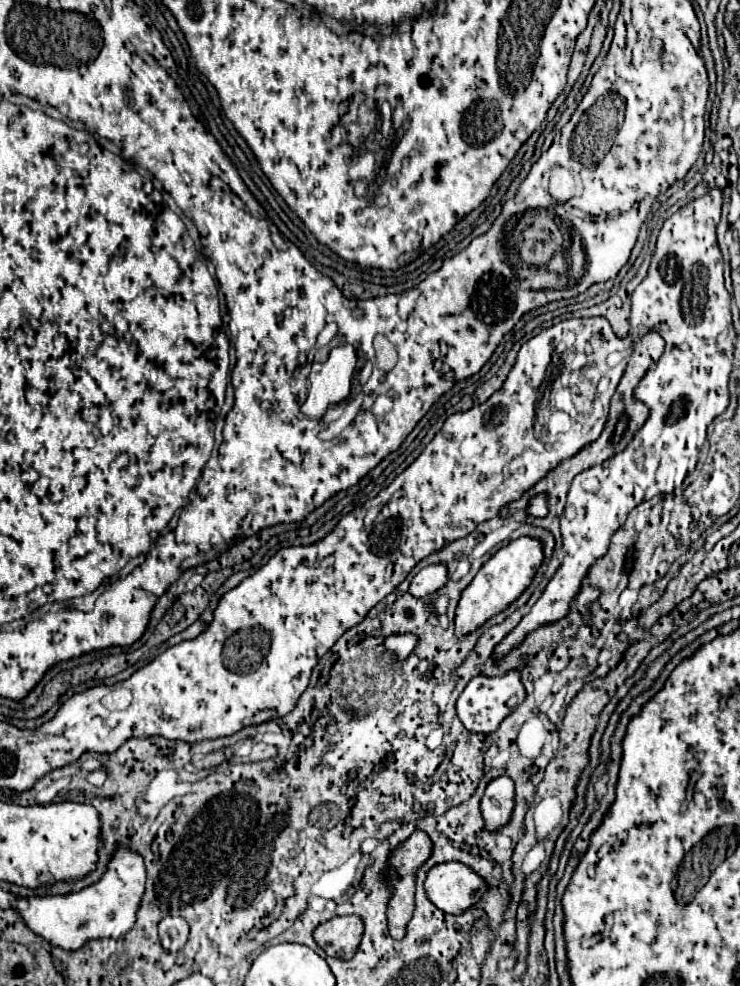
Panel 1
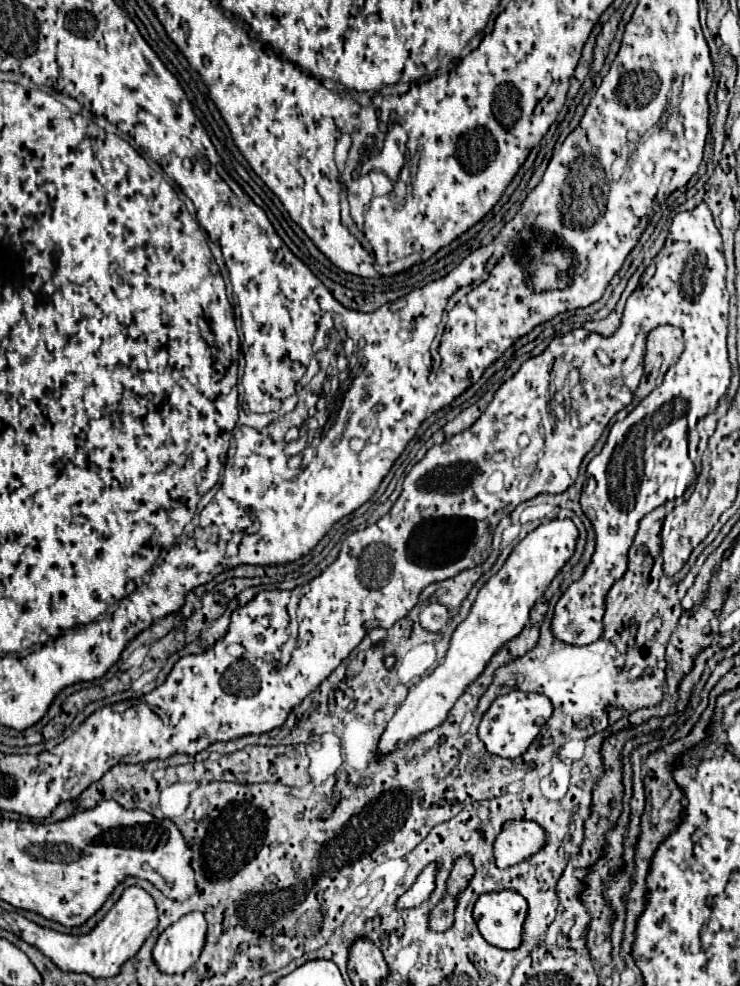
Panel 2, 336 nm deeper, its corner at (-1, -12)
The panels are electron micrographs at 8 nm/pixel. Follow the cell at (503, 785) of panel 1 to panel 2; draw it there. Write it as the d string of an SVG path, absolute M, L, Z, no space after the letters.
M530 820L506 822L494 844L496 866L498 868L514 866L526 860L528 856L540 852L544 844L546 844L546 832L540 824Z

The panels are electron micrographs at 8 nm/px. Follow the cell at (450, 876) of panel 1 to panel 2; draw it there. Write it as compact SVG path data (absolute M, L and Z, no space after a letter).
M512 890L482 894L474 906L474 920L480 934L486 942L502 950L520 948L526 914L526 898Z

